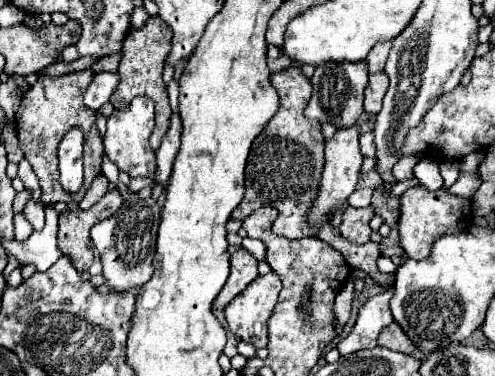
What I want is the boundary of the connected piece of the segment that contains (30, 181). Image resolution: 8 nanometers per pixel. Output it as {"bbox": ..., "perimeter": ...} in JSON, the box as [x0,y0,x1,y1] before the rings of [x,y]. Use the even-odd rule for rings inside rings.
{"bbox":[18,159,41,202],"perimeter":[[[24,159],[18,165],[18,175],[21,181],[24,183],[25,187],[33,190],[32,191],[32,198],[35,202],[41,202],[40,195],[41,189],[39,186],[39,180],[29,162]]]}

